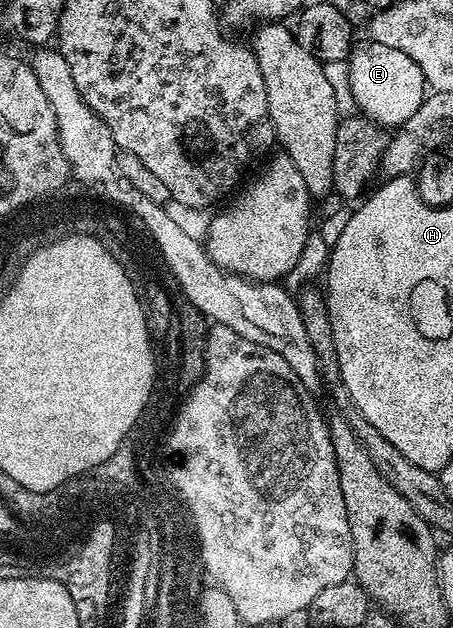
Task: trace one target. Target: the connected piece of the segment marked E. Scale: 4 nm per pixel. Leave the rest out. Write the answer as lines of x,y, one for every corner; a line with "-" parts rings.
365,41
365,44
354,46
348,60
349,66
349,91
353,94
355,102
361,106
361,111
369,119
374,119
374,124
380,125
385,129
394,129
393,127
405,125
408,118
420,108
420,105
427,98
427,84
425,82
425,74
423,69
419,69
419,65
415,65
415,61
411,61
411,57
407,57
407,53
403,53
399,49
391,49
382,43
374,43

